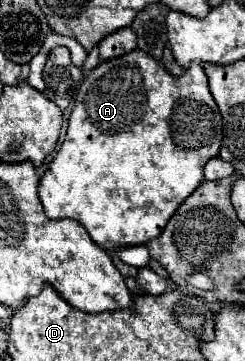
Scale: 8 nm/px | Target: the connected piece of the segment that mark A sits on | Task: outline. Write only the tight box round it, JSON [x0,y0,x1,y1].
[38,49,222,251]

